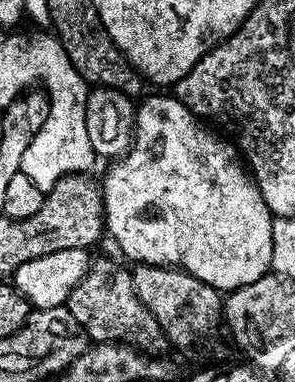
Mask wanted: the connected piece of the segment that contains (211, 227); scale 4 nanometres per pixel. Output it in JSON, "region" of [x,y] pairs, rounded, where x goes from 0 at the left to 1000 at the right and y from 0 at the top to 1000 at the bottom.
{"region":[[[590,249],[512,251],[502,262],[481,262],[468,264],[458,288],[458,340],[444,361],[441,387],[380,427],[390,432],[366,445],[363,463],[342,471],[356,597],[369,618],[376,607],[393,644],[437,678],[458,681],[454,686],[471,691],[563,691],[617,702],[624,712],[654,717],[681,738],[695,738],[769,770],[908,720],[919,702],[919,668],[925,665],[925,592],[919,589],[925,568],[898,518],[885,518],[885,497],[868,487],[847,448],[831,437],[793,374],[773,372],[739,343],[729,343],[732,348],[712,346],[702,338],[712,332],[678,306],[654,301],[614,264],[593,259]]]}

